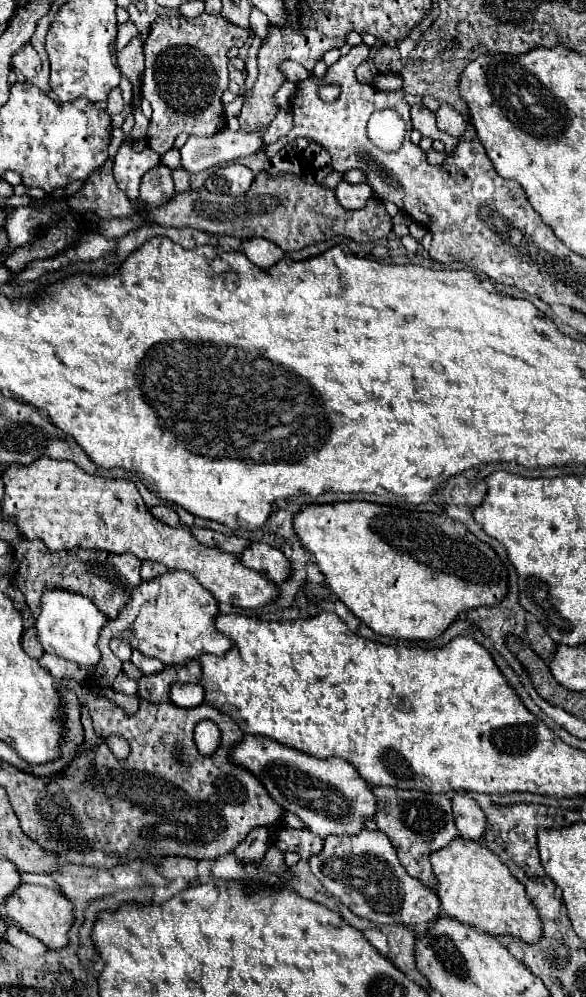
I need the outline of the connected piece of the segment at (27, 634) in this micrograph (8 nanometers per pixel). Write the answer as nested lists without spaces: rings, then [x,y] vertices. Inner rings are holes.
[[[27,627],[27,629],[23,631],[21,647],[23,647],[23,651],[25,651],[29,657],[39,659],[39,657],[43,655],[43,647],[41,647],[41,645],[39,645],[39,641],[35,639],[35,627]]]

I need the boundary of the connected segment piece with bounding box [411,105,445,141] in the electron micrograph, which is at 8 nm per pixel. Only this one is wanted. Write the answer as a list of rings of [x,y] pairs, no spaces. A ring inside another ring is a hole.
[[[419,105],[411,107],[411,123],[413,123],[413,129],[417,129],[423,137],[441,139],[441,141],[445,137],[445,133],[441,133],[435,125],[435,115],[425,107],[419,107]]]

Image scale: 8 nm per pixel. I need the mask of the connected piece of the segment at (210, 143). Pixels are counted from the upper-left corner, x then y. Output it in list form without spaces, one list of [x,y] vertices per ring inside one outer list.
[[[223,131],[213,137],[197,137],[191,135],[181,149],[181,165],[183,169],[197,173],[211,165],[219,165],[231,159],[239,159],[255,153],[261,147],[259,131]]]

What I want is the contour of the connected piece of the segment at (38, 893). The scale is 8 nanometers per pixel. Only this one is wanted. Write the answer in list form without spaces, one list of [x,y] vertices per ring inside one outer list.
[[[21,883],[11,897],[5,899],[3,903],[5,915],[25,933],[31,937],[43,941],[49,949],[61,949],[67,945],[67,931],[73,923],[73,905],[57,891],[57,889],[47,889],[39,885],[29,885]]]

